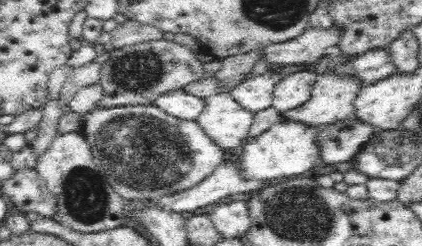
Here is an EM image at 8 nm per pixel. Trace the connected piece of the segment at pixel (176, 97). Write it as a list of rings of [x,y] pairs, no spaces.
[[[183,89],[166,92],[158,96],[152,104],[169,116],[190,121],[195,121],[205,108],[204,99],[193,96]]]

